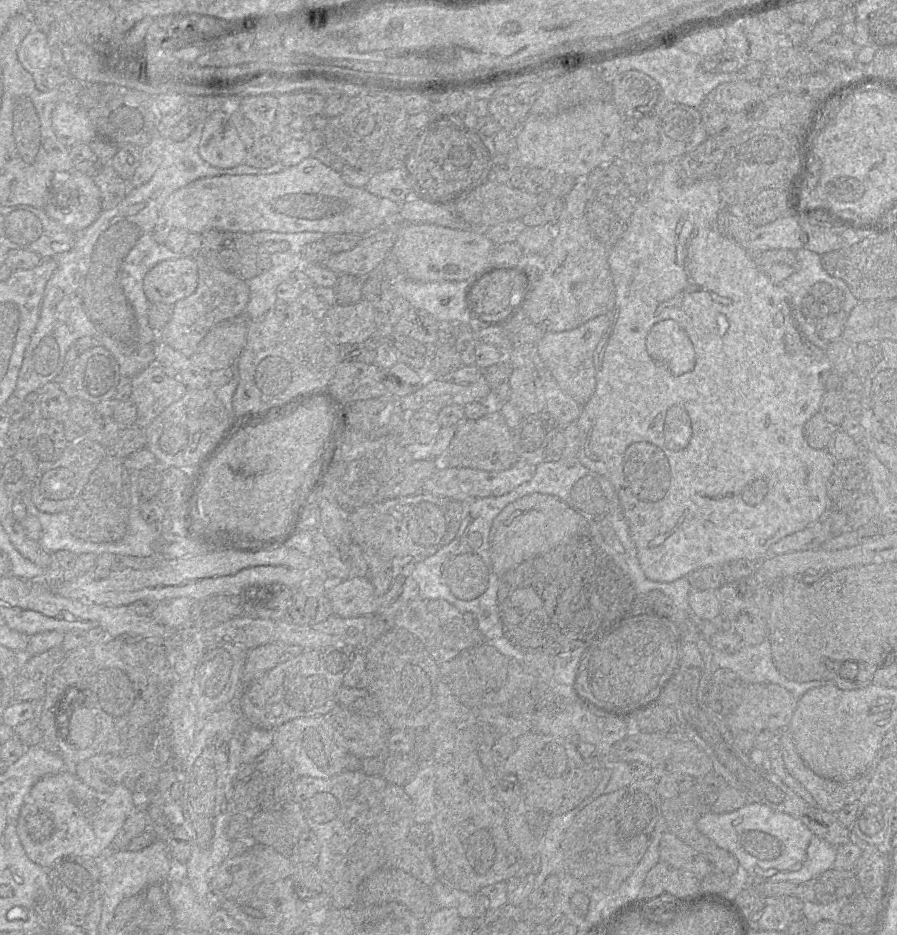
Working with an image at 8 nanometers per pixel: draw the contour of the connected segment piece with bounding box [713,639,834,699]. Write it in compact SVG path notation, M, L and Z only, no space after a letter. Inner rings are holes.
M765 639L758 645L744 645L739 651L725 653L714 651L715 668L727 668L734 671L747 684L773 683L789 690L799 699L809 689L834 684L832 681L810 681L799 683L783 676L776 668L770 641Z

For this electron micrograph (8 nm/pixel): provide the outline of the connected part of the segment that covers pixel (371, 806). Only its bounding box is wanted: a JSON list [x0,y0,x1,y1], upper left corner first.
[293,770,438,908]

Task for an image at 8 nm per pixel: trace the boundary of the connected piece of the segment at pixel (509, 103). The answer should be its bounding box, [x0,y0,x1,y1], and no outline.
[488,95,530,133]

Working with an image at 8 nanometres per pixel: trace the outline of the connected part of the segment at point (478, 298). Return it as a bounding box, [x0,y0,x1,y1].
[470,271,523,315]

